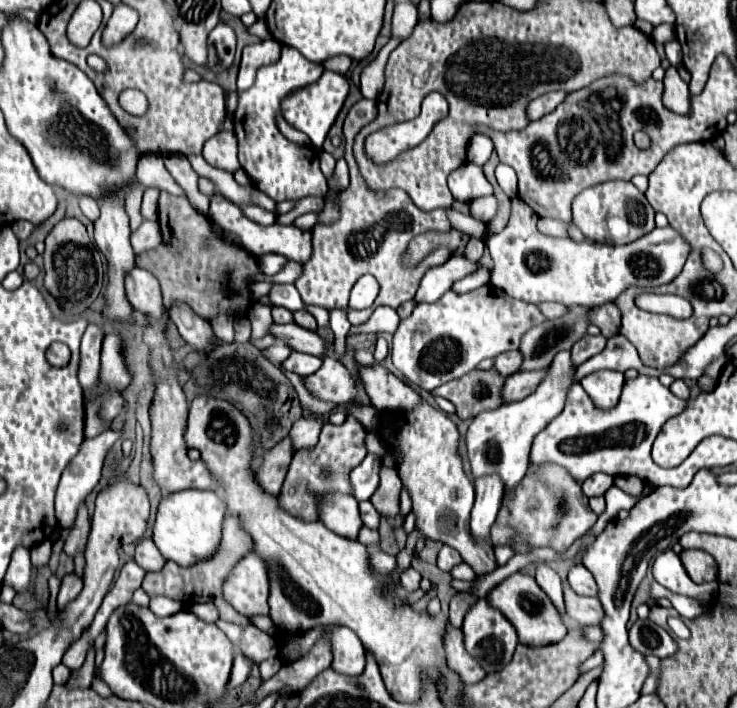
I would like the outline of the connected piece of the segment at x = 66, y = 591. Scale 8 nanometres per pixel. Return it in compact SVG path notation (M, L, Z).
M67 574L59 590L59 610L65 610L65 606L81 594L81 588L83 588L83 580L77 578L75 574Z

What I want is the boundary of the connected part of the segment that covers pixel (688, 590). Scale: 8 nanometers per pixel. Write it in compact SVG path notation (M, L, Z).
M671 548L661 552L655 562L653 562L653 576L655 580L669 588L675 594L683 594L689 598L695 598L699 602L707 602L715 596L717 584L695 584L689 576L687 570L681 564L679 554L675 554Z

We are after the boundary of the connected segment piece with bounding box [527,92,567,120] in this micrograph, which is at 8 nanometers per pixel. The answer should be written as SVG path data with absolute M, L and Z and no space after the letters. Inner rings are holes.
M549 92L549 94L543 94L543 96L535 98L527 108L527 116L531 120L537 120L537 118L553 112L565 100L565 96L567 96L567 92Z

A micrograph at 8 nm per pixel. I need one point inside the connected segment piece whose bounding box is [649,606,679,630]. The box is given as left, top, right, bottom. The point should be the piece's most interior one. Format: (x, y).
(659, 615)

